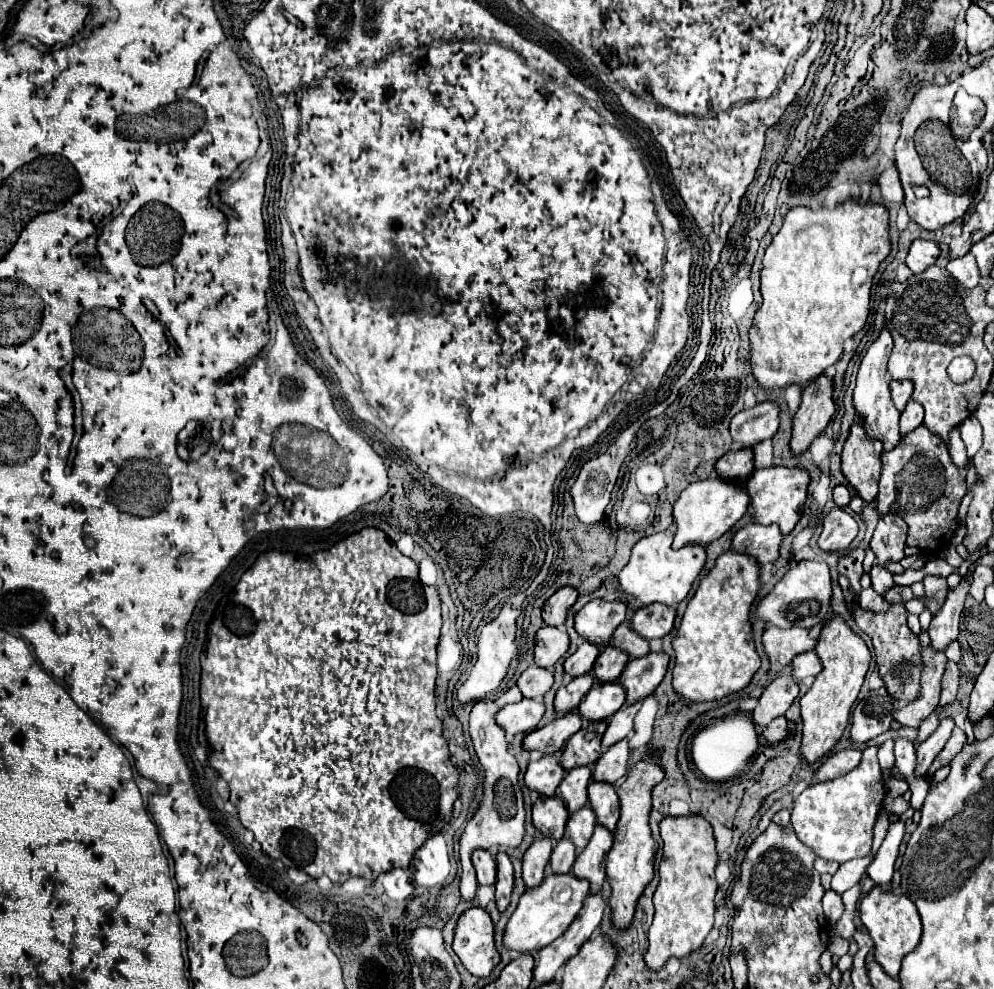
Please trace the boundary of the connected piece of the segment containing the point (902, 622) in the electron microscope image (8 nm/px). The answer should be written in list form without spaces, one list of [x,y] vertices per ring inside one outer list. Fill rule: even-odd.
[[[857,601],[851,603],[853,607],[853,617],[857,625],[873,639],[875,647],[875,661],[877,661],[877,671],[881,679],[885,681],[885,687],[889,695],[895,701],[905,701],[913,703],[919,693],[921,693],[921,671],[923,671],[923,659],[921,659],[921,643],[919,637],[907,627],[907,617],[903,605],[891,605],[887,613],[871,613],[861,609]],[[901,657],[901,661],[899,661]]]

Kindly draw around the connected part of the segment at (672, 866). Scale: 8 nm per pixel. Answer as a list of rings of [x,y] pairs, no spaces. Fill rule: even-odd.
[[[701,815],[665,817],[659,823],[659,829],[665,845],[663,861],[659,865],[661,879],[653,895],[655,917],[649,927],[649,949],[645,953],[645,965],[651,971],[659,971],[671,957],[681,959],[701,947],[713,927],[713,897],[717,893],[717,851],[709,821]]]

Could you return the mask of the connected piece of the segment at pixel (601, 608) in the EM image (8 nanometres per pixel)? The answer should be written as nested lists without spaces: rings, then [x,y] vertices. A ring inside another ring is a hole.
[[[593,599],[575,613],[575,631],[591,645],[603,649],[611,643],[613,631],[625,621],[625,603]]]

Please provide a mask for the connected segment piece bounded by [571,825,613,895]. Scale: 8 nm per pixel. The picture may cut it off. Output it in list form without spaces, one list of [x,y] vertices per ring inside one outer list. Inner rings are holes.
[[[597,825],[589,845],[577,855],[577,859],[573,863],[571,873],[577,879],[587,879],[589,881],[591,895],[597,895],[603,889],[605,859],[607,859],[607,853],[611,851],[611,845],[613,845],[613,835],[605,827]]]

